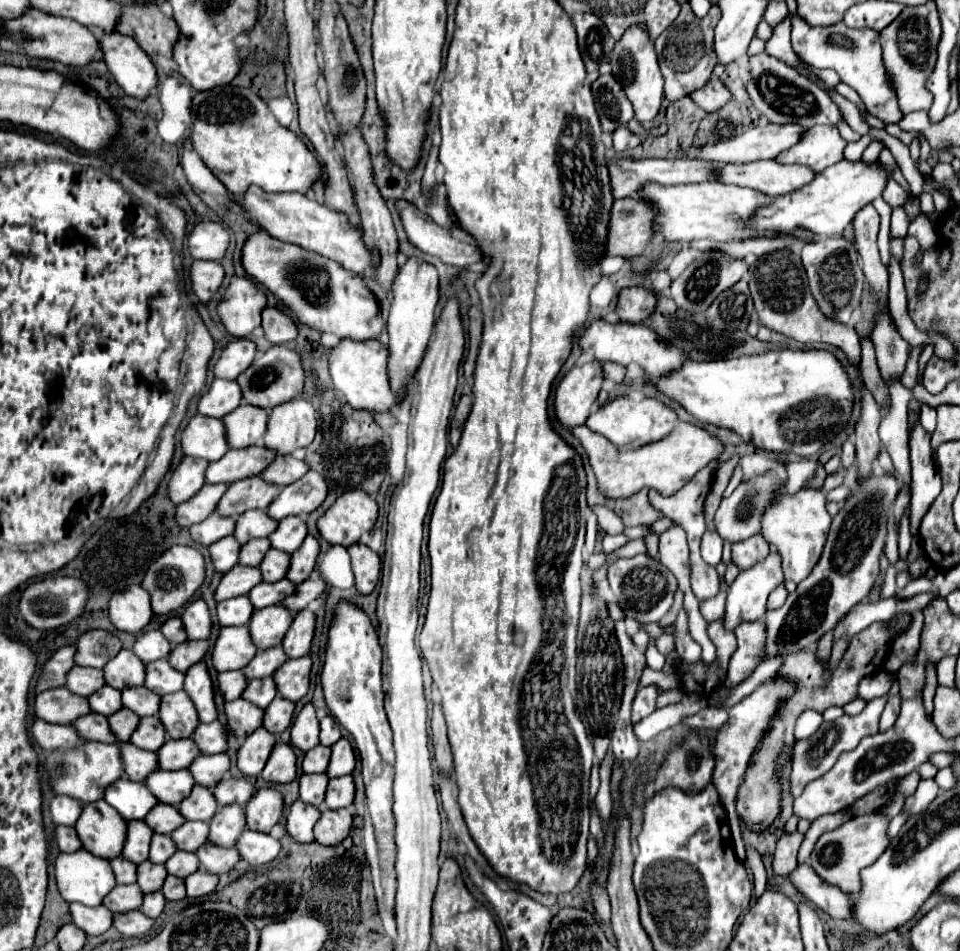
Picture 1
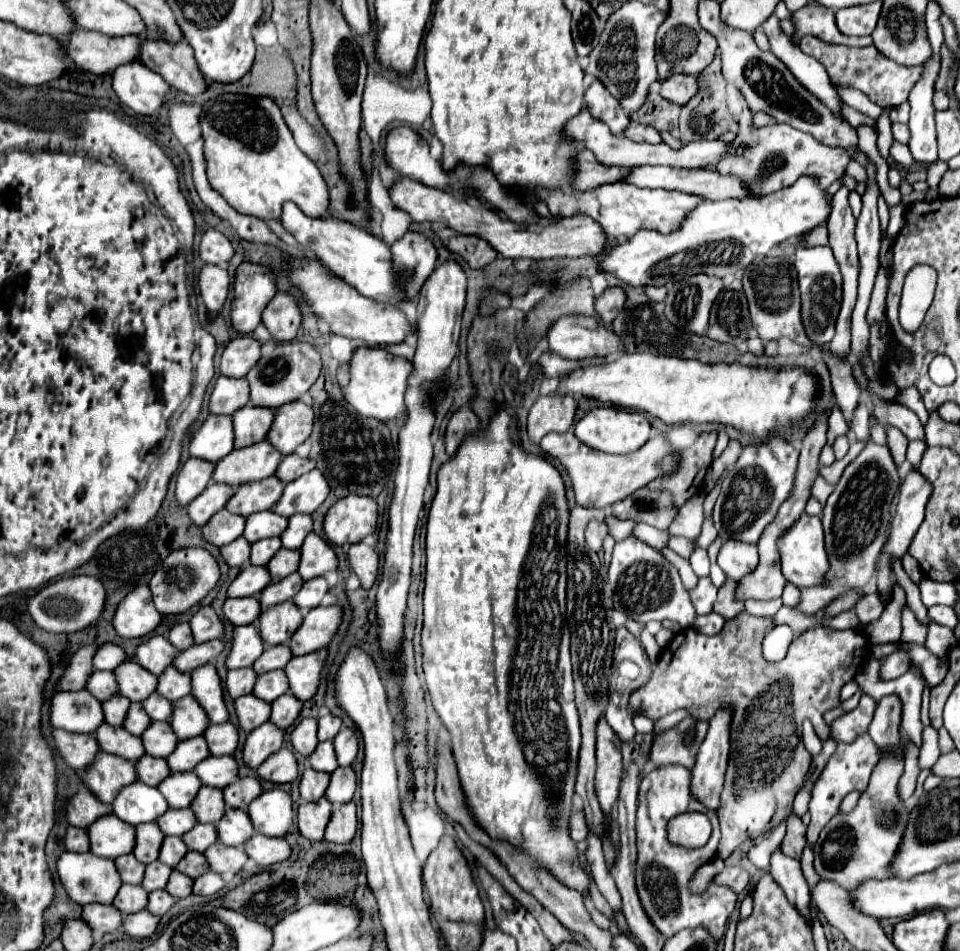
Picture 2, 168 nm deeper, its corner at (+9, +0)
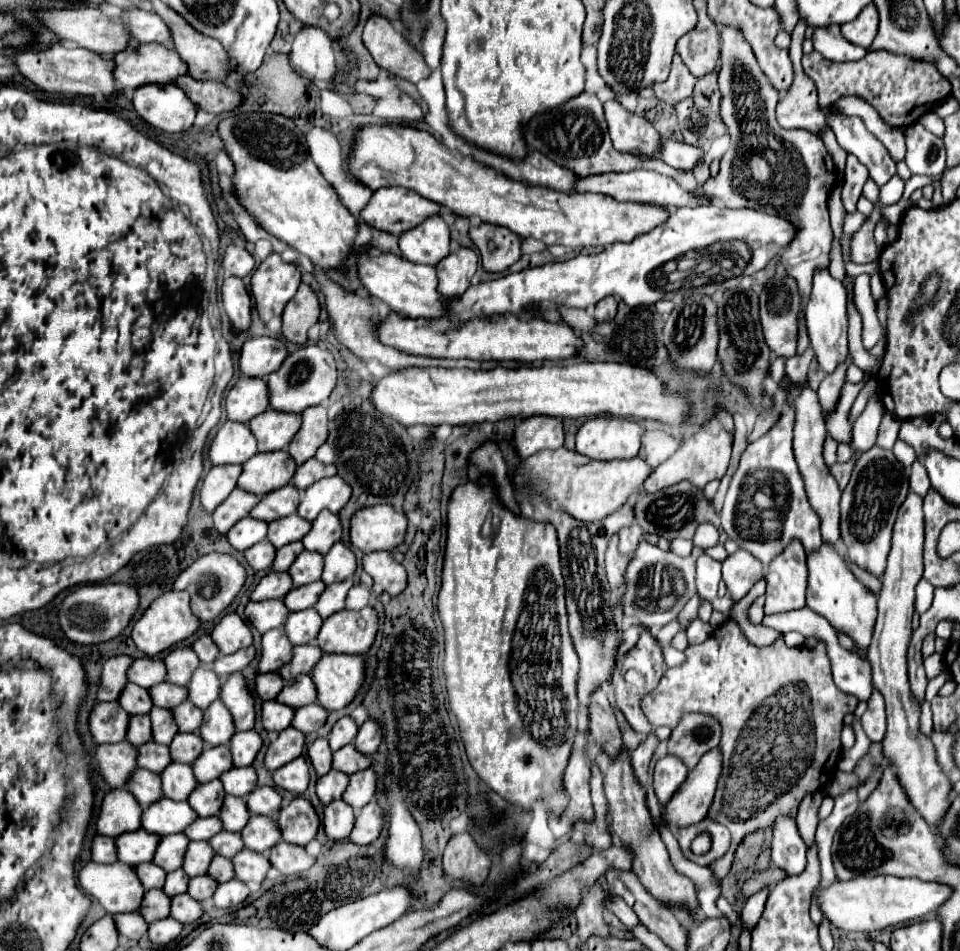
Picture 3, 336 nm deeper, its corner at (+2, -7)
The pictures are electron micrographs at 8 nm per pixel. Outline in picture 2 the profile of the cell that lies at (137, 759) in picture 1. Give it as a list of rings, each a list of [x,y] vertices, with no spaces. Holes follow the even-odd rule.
[[[149,754],[135,760],[135,770],[137,770],[137,778],[141,782],[145,782],[147,786],[157,786],[163,778],[167,778],[171,774],[165,758],[155,758]]]

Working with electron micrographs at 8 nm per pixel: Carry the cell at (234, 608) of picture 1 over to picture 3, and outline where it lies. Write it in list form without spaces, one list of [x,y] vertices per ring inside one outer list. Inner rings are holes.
[[[262,601],[262,603],[248,603],[246,617],[248,621],[260,631],[266,633],[270,629],[282,627],[290,611],[286,611],[284,601]]]

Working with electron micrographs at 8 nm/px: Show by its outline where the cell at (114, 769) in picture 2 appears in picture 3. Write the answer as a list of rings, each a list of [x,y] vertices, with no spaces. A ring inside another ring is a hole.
[[[138,769],[132,775],[132,779],[128,783],[128,791],[134,793],[134,797],[138,799],[140,805],[144,805],[144,809],[164,797],[160,775],[146,771],[146,769]]]

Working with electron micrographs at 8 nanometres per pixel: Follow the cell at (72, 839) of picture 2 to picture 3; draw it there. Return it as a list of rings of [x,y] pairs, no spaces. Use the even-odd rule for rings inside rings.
[[[96,835],[92,843],[92,861],[96,863],[114,863],[118,859],[118,853],[114,849],[114,837]]]

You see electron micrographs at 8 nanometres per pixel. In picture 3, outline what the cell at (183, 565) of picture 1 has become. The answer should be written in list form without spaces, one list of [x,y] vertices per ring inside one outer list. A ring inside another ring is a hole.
[[[210,553],[192,563],[186,571],[180,573],[180,577],[174,583],[174,589],[178,591],[188,591],[192,595],[192,611],[196,617],[202,621],[212,621],[216,619],[238,595],[246,581],[246,571],[244,567],[232,557],[224,553]]]

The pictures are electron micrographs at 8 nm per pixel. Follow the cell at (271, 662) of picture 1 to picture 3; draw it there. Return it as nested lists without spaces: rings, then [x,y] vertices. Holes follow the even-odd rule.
[[[318,645],[294,647],[292,661],[280,669],[282,679],[292,681],[300,673],[310,673],[310,669],[314,669],[314,665],[320,661],[320,657],[322,657],[322,649],[318,649]]]

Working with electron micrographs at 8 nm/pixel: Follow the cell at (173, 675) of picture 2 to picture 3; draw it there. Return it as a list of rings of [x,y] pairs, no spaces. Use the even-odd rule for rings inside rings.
[[[202,663],[194,671],[192,681],[188,685],[188,691],[190,691],[188,701],[198,705],[200,709],[208,709],[208,705],[220,697],[220,689],[222,689],[222,683],[216,677],[216,673],[210,669],[210,665]]]

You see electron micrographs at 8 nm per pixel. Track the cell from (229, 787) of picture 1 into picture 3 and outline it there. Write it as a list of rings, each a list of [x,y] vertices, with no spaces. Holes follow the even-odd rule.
[[[256,787],[246,797],[248,809],[252,815],[270,815],[276,817],[278,809],[282,807],[282,797],[274,787]]]

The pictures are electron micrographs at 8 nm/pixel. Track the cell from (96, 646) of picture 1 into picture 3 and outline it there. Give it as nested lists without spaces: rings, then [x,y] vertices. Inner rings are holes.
[[[158,657],[136,659],[128,671],[128,679],[130,679],[130,683],[136,683],[140,687],[150,689],[152,685],[166,681],[166,665]]]

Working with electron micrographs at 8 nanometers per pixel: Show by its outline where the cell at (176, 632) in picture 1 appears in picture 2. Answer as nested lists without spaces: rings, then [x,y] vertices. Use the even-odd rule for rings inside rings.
[[[175,624],[171,630],[169,630],[169,642],[177,648],[177,650],[185,650],[193,644],[193,636],[191,636],[191,630],[189,630],[189,624]]]

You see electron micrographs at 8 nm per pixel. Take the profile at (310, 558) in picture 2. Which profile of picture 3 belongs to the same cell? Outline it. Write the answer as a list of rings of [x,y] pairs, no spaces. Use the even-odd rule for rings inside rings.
[[[340,541],[330,549],[330,553],[324,559],[326,559],[326,563],[324,563],[322,581],[326,585],[348,579],[356,571],[356,555]]]

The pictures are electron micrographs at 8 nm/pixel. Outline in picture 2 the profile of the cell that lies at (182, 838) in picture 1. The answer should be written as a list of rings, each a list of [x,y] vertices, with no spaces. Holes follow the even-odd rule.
[[[195,824],[187,834],[181,836],[183,842],[187,842],[189,850],[195,852],[205,852],[215,840],[217,840],[217,832],[215,832],[215,824]]]

